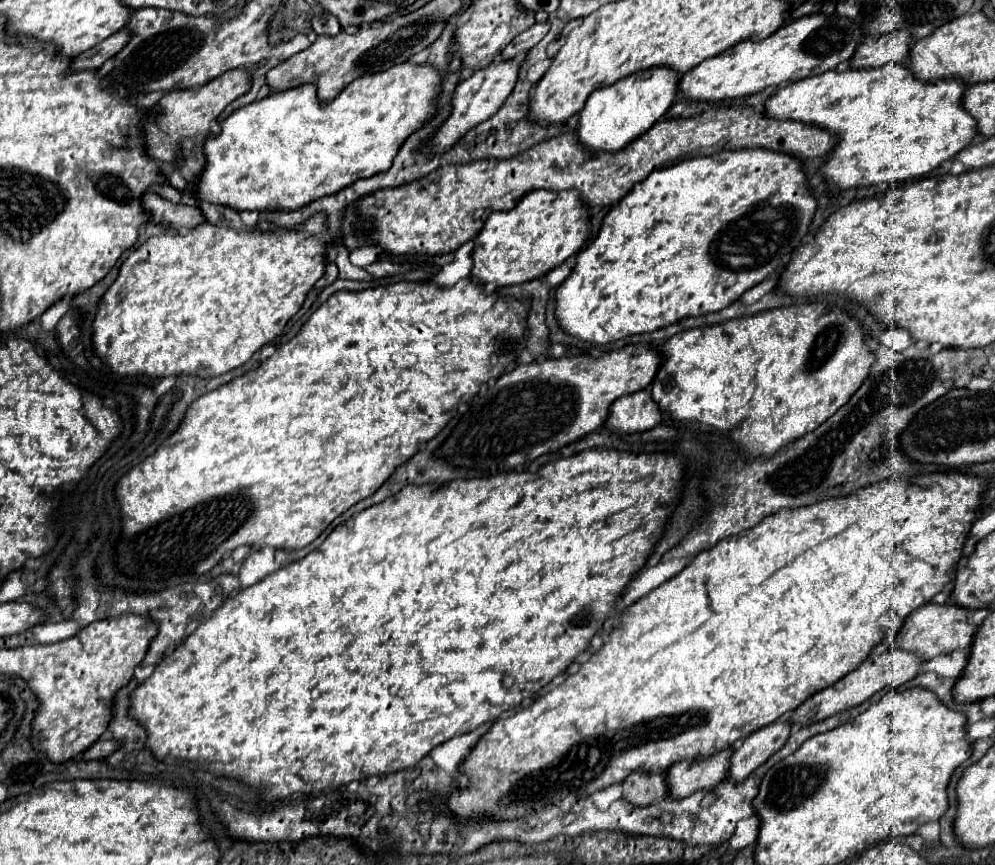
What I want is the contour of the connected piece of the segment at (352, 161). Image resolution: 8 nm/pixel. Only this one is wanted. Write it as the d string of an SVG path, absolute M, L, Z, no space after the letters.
M394 65L392 69L364 75L330 103L320 103L314 85L300 85L254 101L220 123L220 133L204 143L206 165L200 177L182 189L194 201L242 211L296 211L324 195L338 193L358 179L390 169L404 139L436 113L434 101L440 91L440 73L428 65Z

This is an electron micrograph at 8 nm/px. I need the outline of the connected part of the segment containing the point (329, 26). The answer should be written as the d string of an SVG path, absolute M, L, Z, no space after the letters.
M328 15L328 17L314 17L312 19L312 27L318 35L338 35L340 31L340 25L338 25L338 19Z

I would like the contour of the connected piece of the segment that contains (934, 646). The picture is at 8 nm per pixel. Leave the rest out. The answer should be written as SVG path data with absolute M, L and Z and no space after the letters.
M944 603L944 605L922 605L920 609L912 611L910 617L904 621L904 625L900 627L898 635L900 637L892 637L892 645L914 653L926 661L938 657L938 655L948 655L954 651L962 651L966 647L970 647L972 643L972 635L976 631L974 625L966 623L966 609L960 609L958 605L952 603Z

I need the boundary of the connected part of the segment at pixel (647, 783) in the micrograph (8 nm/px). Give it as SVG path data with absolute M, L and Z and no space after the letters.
M632 773L622 781L622 799L636 807L648 807L666 797L666 783L664 773L646 775L646 773Z

